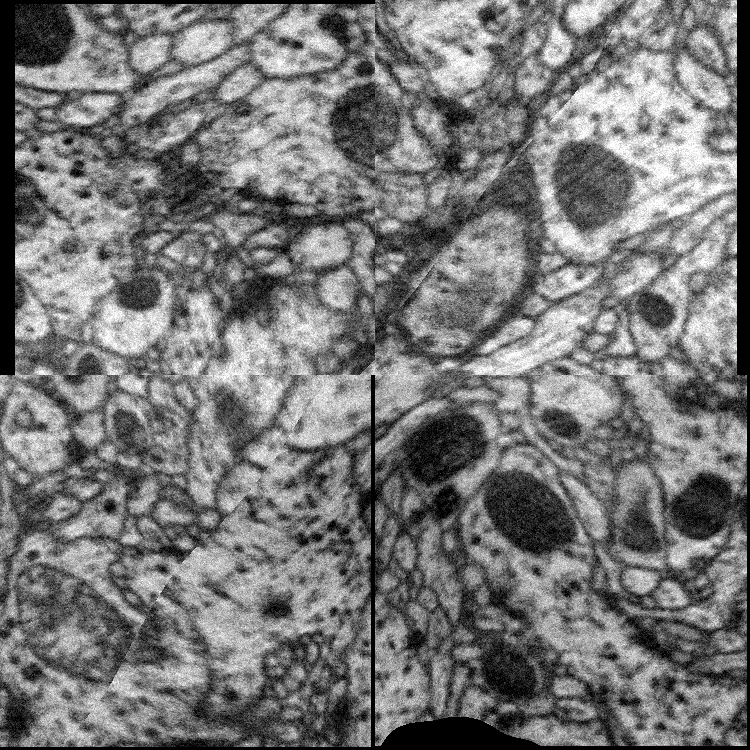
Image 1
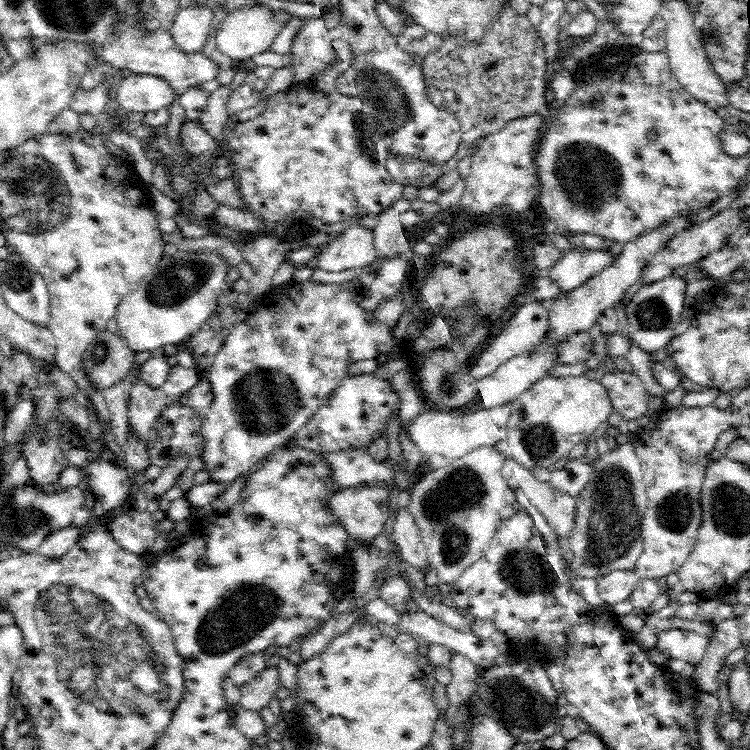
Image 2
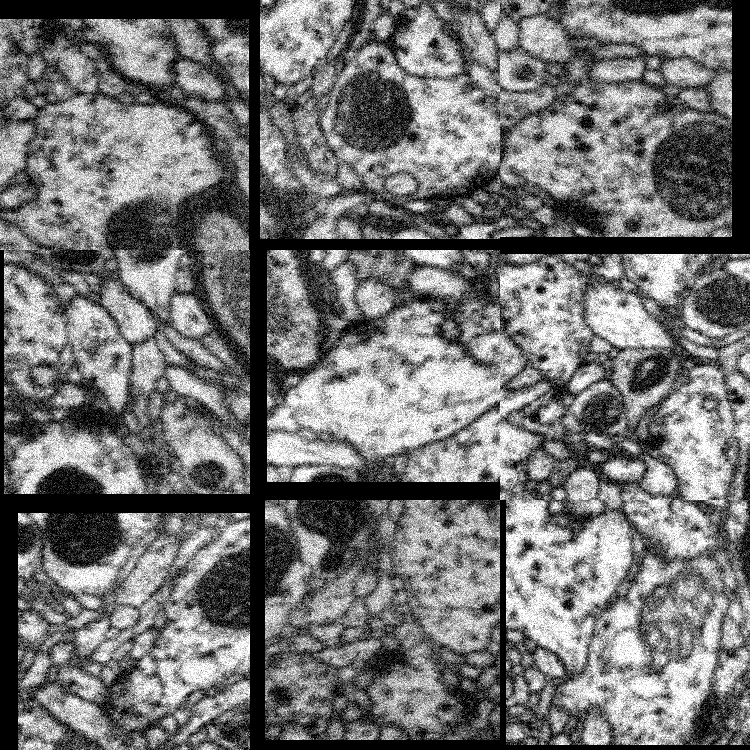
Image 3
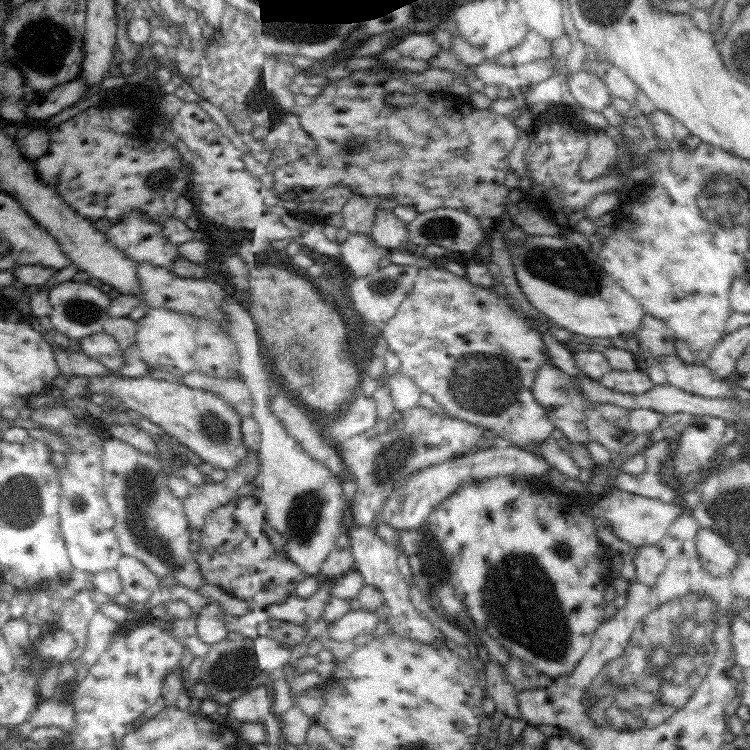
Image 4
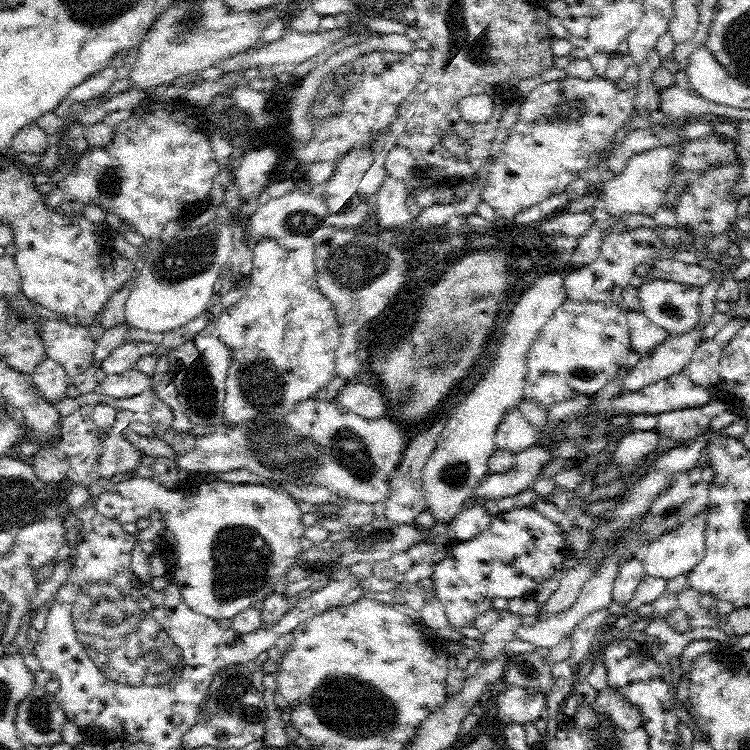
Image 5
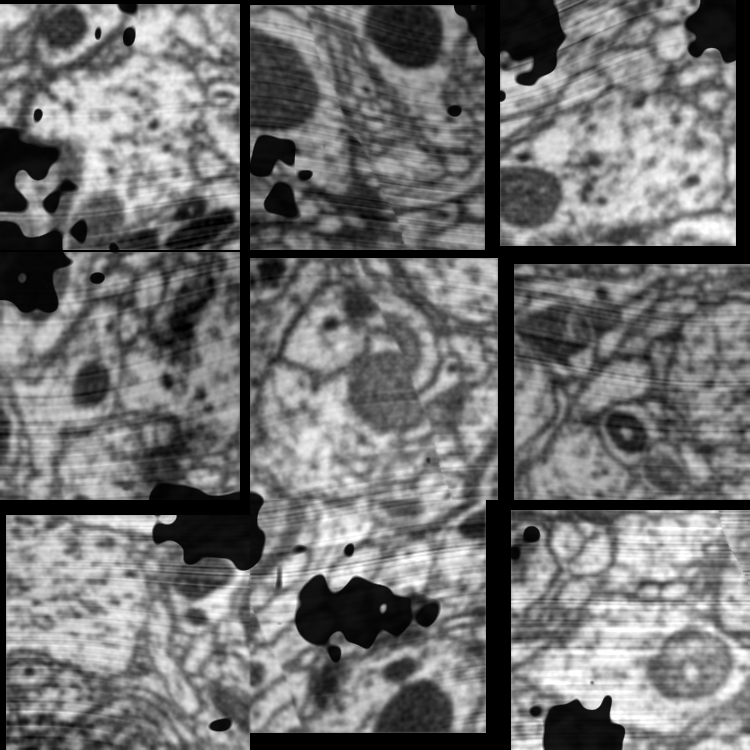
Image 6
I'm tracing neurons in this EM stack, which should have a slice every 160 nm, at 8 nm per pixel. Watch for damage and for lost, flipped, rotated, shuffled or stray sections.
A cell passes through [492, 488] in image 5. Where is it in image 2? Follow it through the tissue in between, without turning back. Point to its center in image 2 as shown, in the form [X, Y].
[550, 422]

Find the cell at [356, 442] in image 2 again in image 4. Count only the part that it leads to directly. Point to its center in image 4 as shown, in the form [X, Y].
[404, 395]

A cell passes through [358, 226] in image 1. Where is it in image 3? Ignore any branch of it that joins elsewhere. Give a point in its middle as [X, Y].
[374, 298]

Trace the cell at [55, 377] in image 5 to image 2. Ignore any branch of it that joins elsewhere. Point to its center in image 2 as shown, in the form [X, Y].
[38, 340]

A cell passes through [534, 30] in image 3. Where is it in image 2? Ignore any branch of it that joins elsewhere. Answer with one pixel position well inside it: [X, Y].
[194, 22]

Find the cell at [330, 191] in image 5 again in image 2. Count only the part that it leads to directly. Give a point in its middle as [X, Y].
[356, 249]

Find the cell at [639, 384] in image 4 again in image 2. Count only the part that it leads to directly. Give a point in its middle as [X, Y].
[146, 403]

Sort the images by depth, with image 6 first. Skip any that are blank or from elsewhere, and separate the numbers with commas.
6, 3, 1, 2, 4, 5

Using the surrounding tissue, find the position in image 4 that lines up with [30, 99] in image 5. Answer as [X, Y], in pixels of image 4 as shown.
[670, 91]

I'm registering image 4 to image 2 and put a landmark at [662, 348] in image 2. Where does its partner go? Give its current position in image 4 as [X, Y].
[65, 345]

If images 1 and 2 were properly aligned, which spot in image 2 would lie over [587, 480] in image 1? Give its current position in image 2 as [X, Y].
[569, 496]

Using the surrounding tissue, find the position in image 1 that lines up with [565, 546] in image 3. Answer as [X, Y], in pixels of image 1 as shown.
[218, 566]

